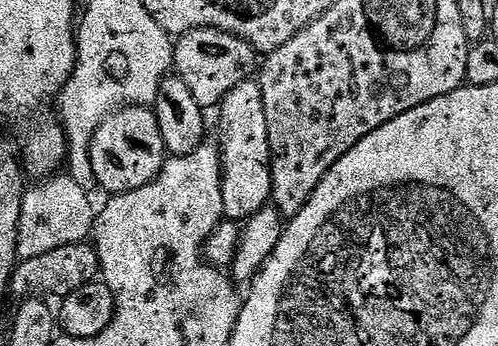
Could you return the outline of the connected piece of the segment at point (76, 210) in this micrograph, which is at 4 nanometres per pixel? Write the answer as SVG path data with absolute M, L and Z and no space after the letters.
M64 172L49 176L35 184L37 186L33 190L32 187L25 189L24 199L22 200L20 235L16 241L16 256L20 260L45 256L46 252L62 248L63 245L85 241L94 230L94 209L92 210L92 202L88 199L89 191L85 187L79 186L73 178Z

